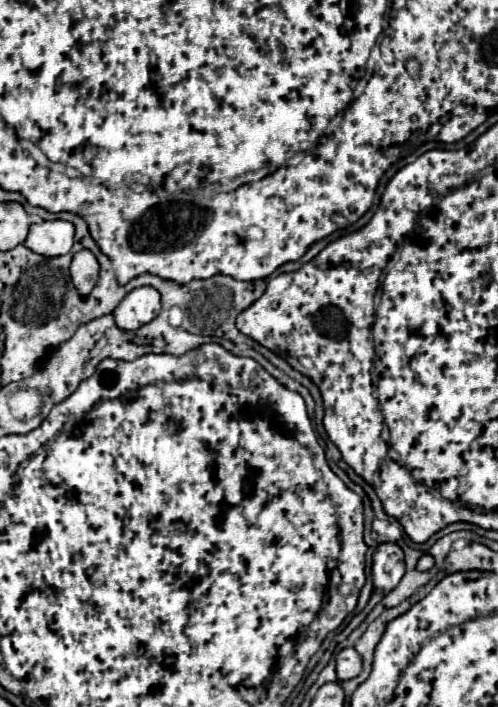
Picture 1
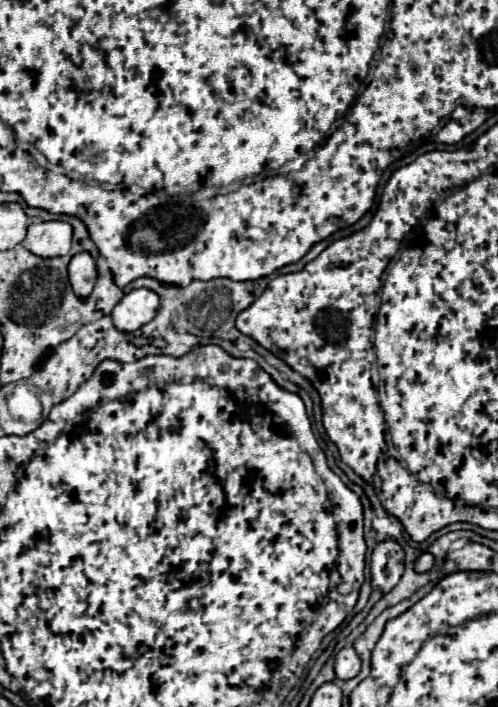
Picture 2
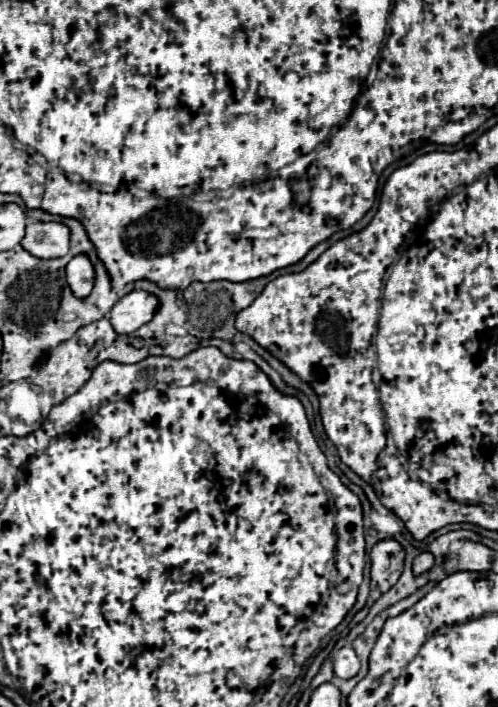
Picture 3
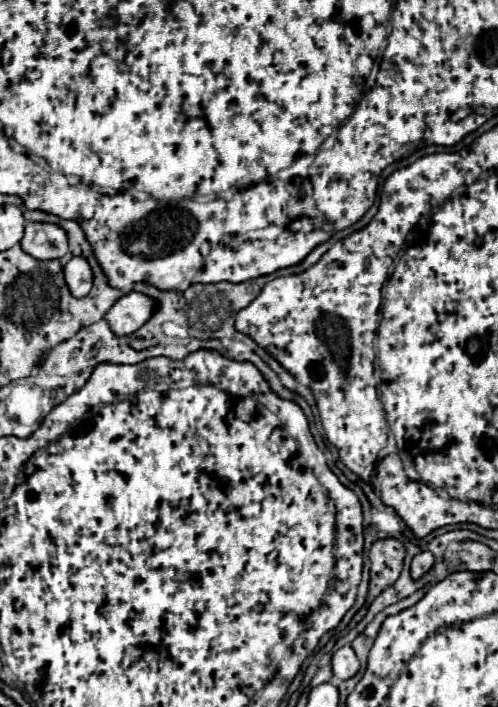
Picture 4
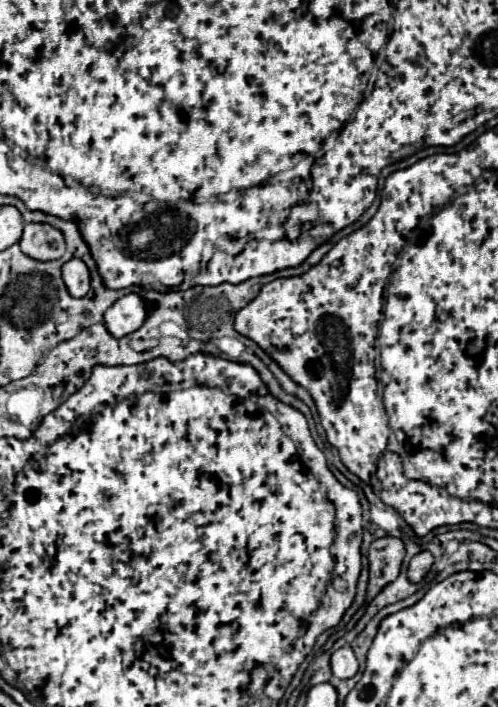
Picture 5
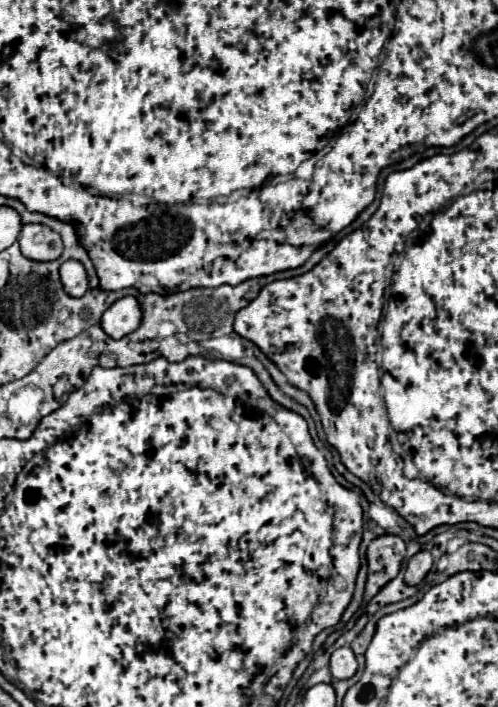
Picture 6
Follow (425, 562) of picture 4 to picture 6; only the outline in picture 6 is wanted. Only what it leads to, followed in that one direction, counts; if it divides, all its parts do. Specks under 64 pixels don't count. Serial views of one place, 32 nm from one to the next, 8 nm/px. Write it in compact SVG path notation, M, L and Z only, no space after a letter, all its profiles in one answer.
M422 550L418 554L414 554L410 560L408 560L408 566L406 566L406 572L404 572L404 582L408 586L416 586L424 580L424 576L428 574L428 570L432 568L432 554Z

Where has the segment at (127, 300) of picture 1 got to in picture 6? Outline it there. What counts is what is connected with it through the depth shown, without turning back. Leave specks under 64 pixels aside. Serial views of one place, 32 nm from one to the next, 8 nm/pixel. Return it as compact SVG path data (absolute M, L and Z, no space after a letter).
M126 296L116 300L100 320L100 328L114 340L120 340L140 326L140 306L136 298Z

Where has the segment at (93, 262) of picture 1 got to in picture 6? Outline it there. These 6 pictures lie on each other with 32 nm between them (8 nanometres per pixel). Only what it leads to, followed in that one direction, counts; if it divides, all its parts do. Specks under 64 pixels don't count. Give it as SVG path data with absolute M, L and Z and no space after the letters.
M68 260L60 266L60 282L70 296L84 296L84 292L88 290L86 270L76 260Z

